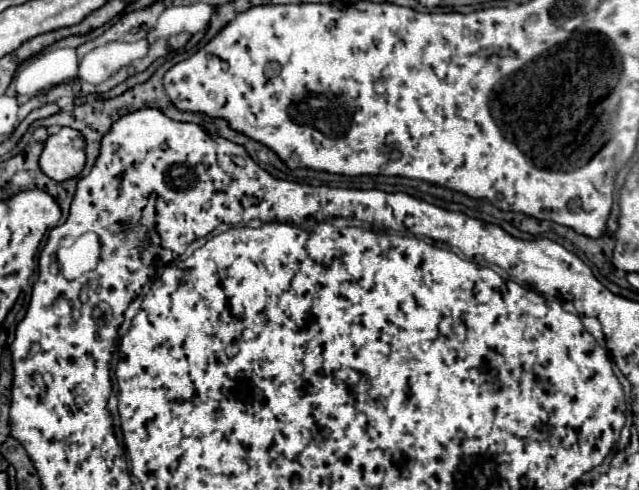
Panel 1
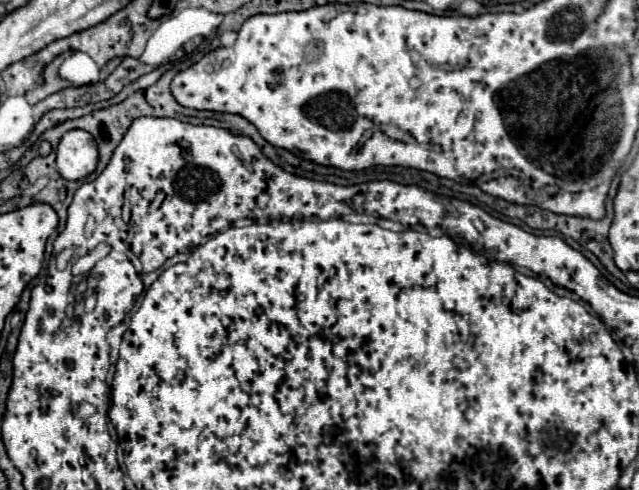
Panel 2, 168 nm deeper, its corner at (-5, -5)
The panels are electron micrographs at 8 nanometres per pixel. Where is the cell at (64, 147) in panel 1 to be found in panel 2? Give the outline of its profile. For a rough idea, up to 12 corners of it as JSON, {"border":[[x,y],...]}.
{"border":[[68,131],[56,151],[64,179],[94,173],[98,143],[88,131]]}

